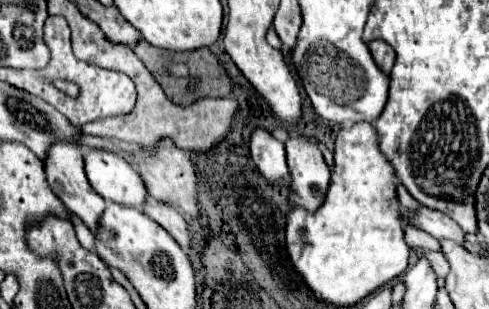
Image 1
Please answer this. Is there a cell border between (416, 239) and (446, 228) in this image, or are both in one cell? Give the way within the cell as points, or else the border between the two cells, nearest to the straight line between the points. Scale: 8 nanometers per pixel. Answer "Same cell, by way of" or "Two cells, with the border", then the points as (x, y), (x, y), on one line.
Two cells, with the border (414, 226), (416, 226), (417, 229), (423, 230), (424, 232), (431, 234), (434, 238), (438, 239), (439, 241)

